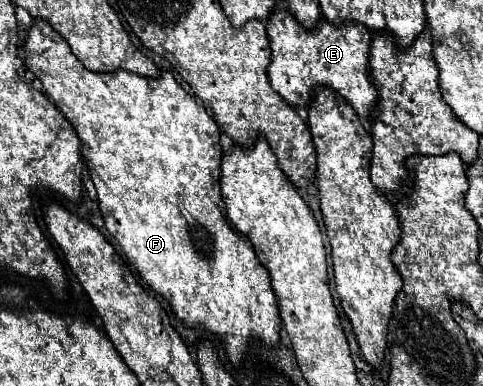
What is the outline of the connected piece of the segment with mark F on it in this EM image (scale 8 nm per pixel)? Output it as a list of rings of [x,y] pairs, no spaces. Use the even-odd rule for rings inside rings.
[[[34,19],[24,53],[26,67],[42,81],[48,99],[78,133],[106,229],[118,241],[142,281],[170,303],[180,323],[220,337],[226,357],[236,369],[244,365],[250,341],[260,341],[270,349],[276,347],[282,329],[278,303],[272,295],[268,271],[262,269],[250,239],[238,233],[226,217],[220,197],[220,163],[224,157],[220,129],[204,105],[188,95],[170,71],[164,71],[160,79],[146,79],[130,71],[88,71],[72,55],[66,39],[42,19]]]

